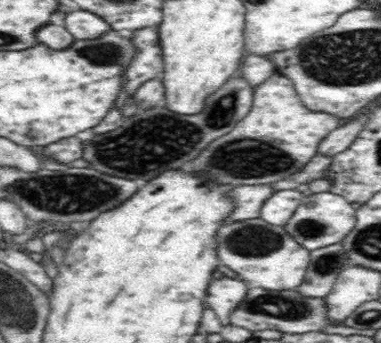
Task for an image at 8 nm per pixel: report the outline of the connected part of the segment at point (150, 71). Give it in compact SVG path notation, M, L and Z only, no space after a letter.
M158 27L136 28L127 33L134 45L134 56L126 67L126 92L134 96L137 88L154 78L163 78L164 61Z

